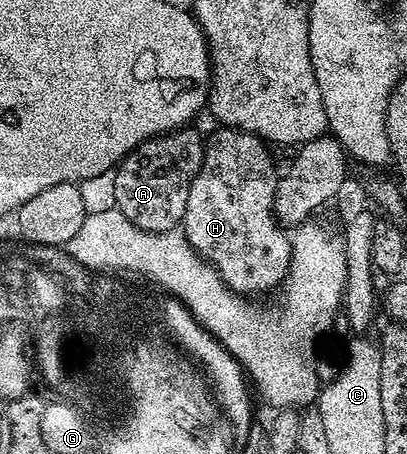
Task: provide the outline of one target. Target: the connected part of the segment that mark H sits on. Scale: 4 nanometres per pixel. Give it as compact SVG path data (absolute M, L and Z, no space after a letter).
M232 126L218 128L211 138L205 139L205 144L204 160L200 164L200 172L196 172L192 180L192 188L188 188L188 208L182 217L186 239L193 250L218 271L222 281L235 294L251 296L277 291L290 267L291 235L274 217L273 202L280 174L274 171L271 147L258 135L249 134L247 130L235 130Z

